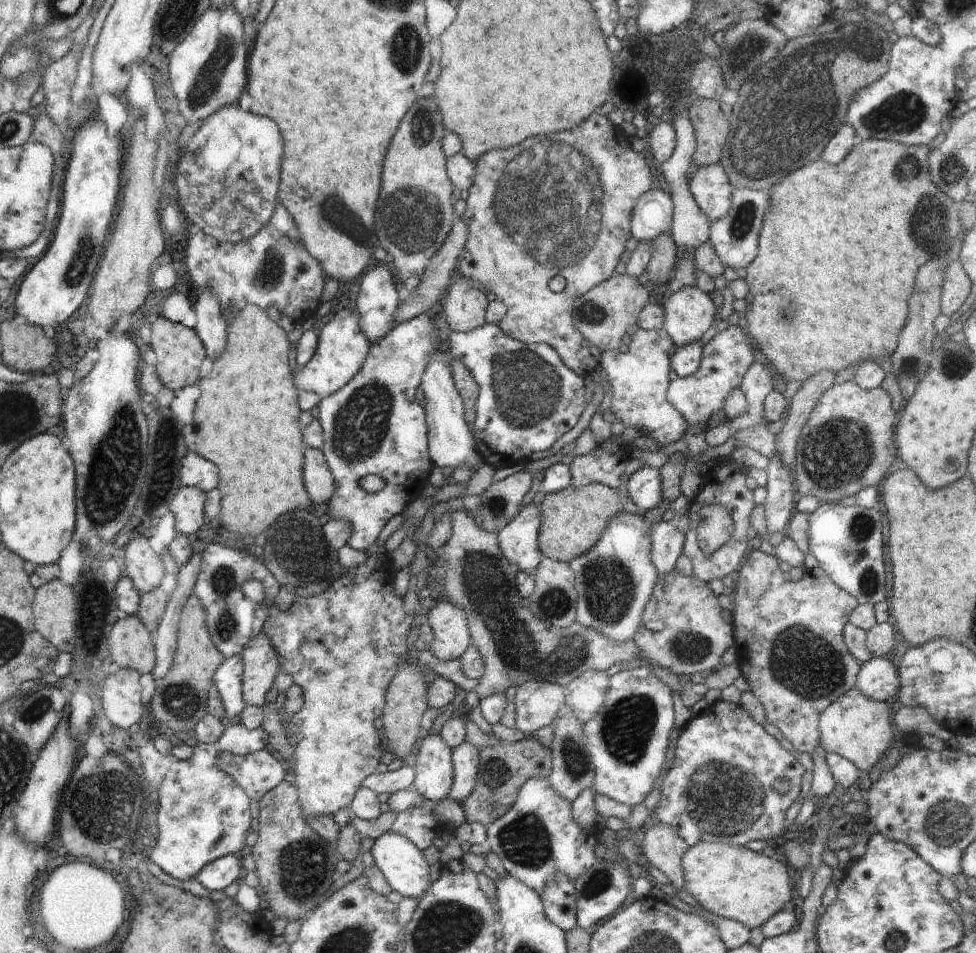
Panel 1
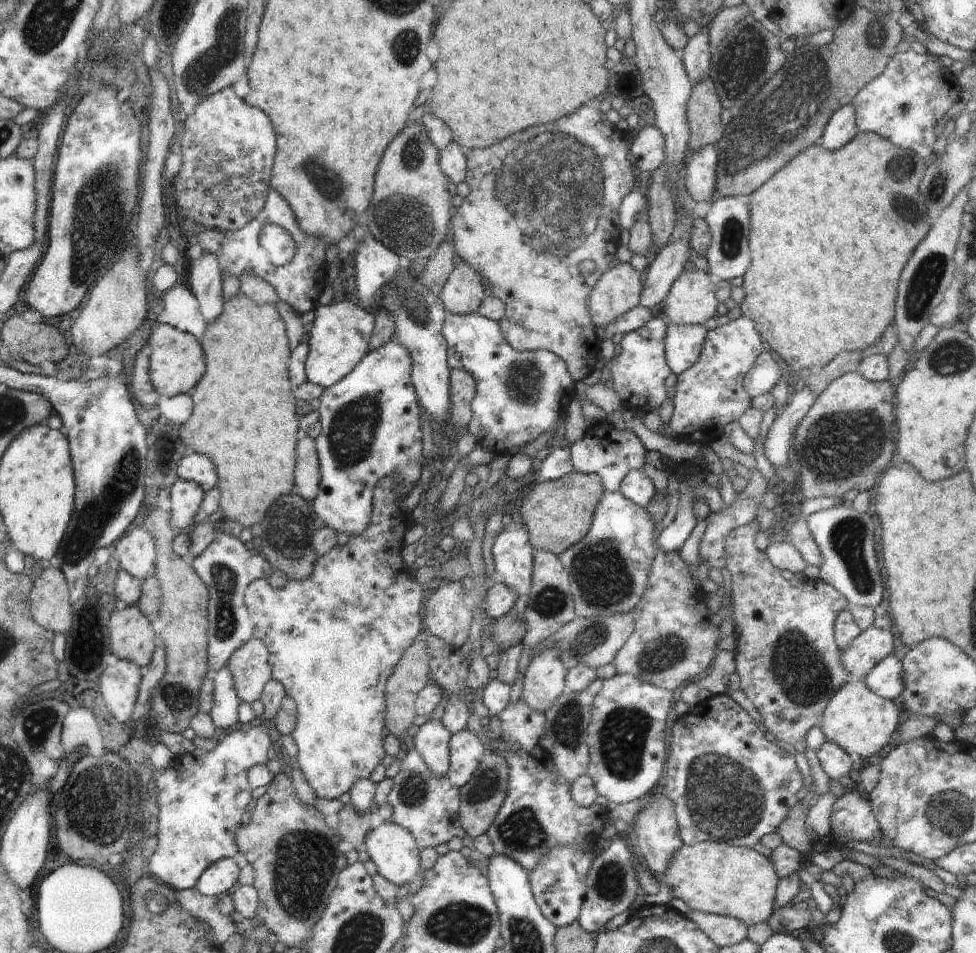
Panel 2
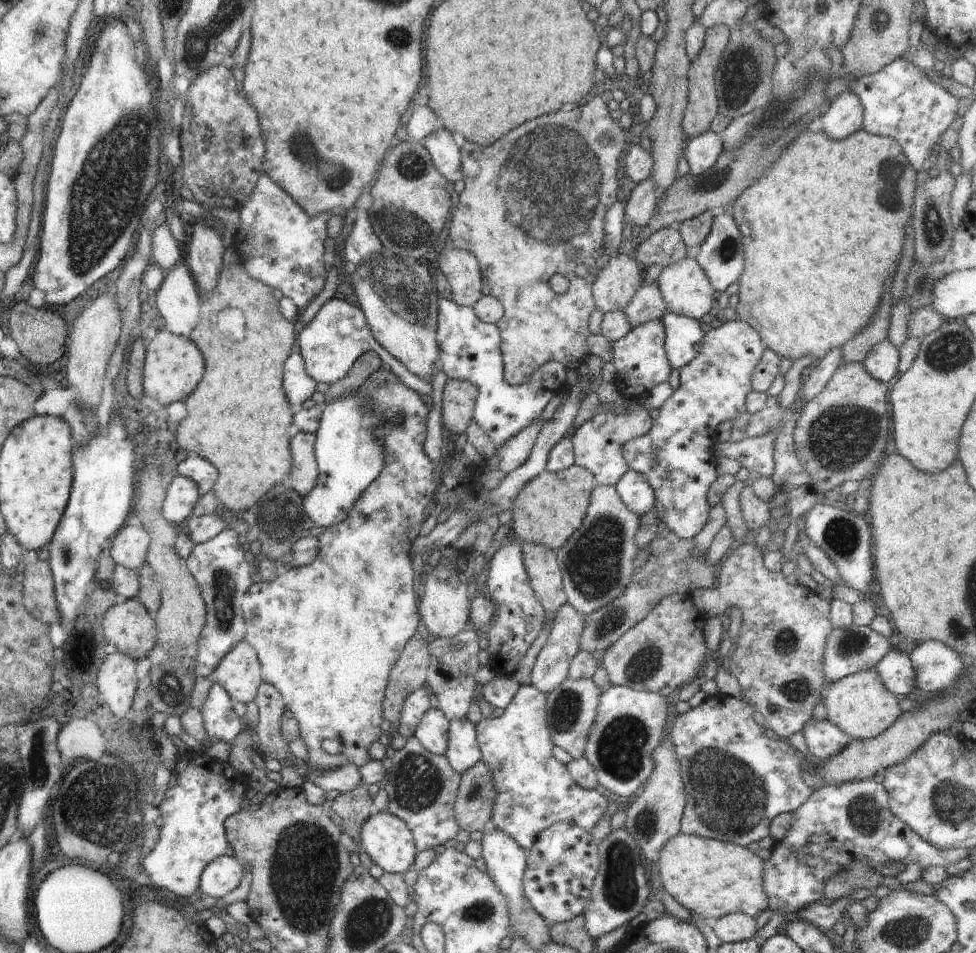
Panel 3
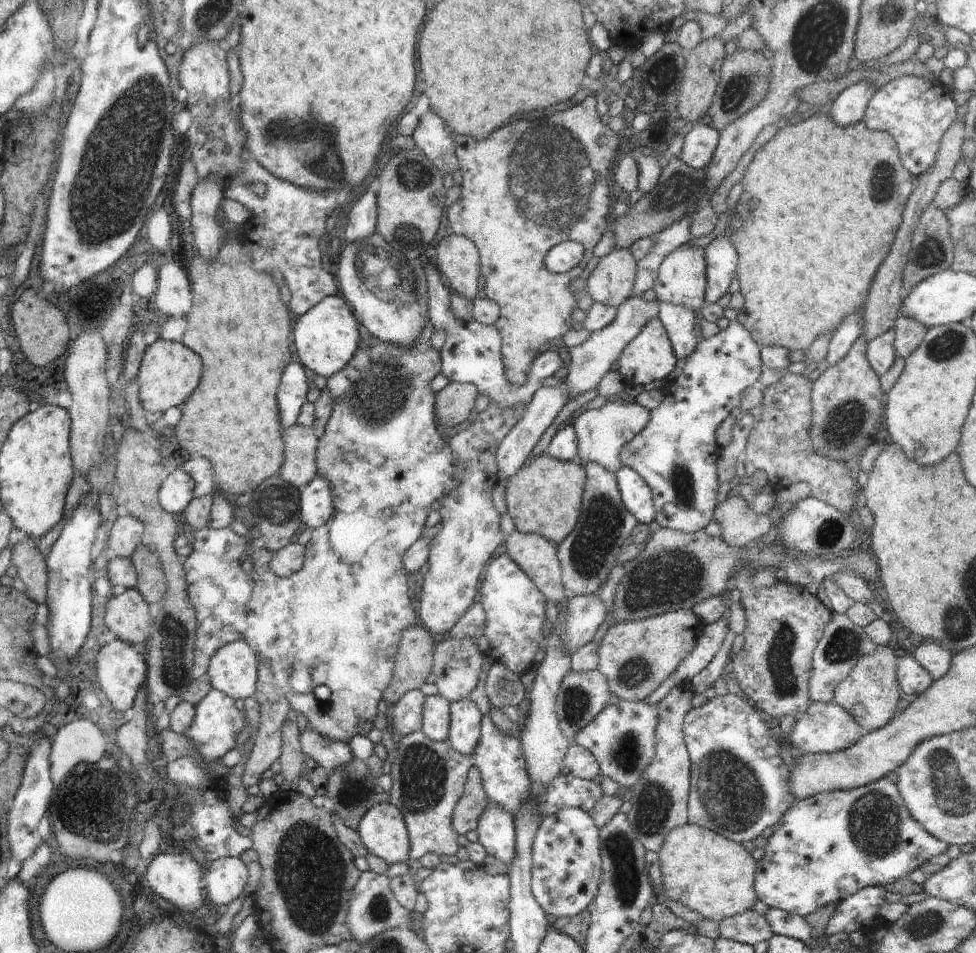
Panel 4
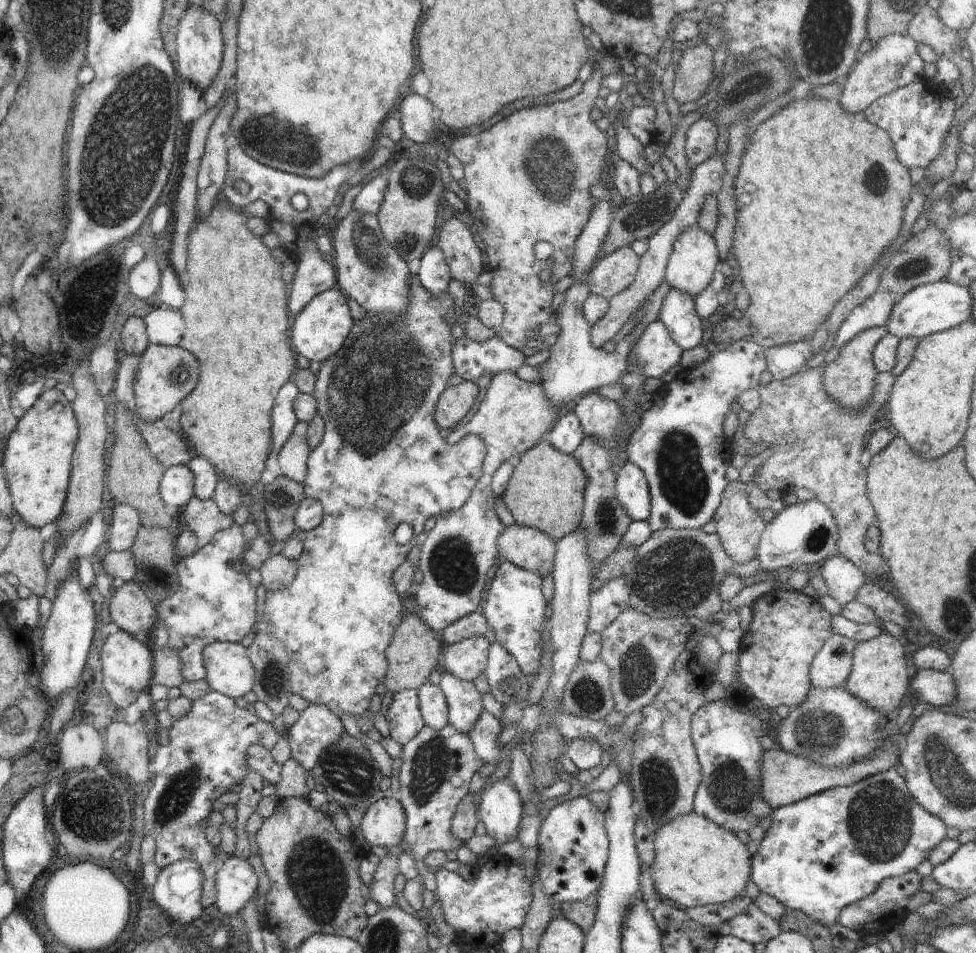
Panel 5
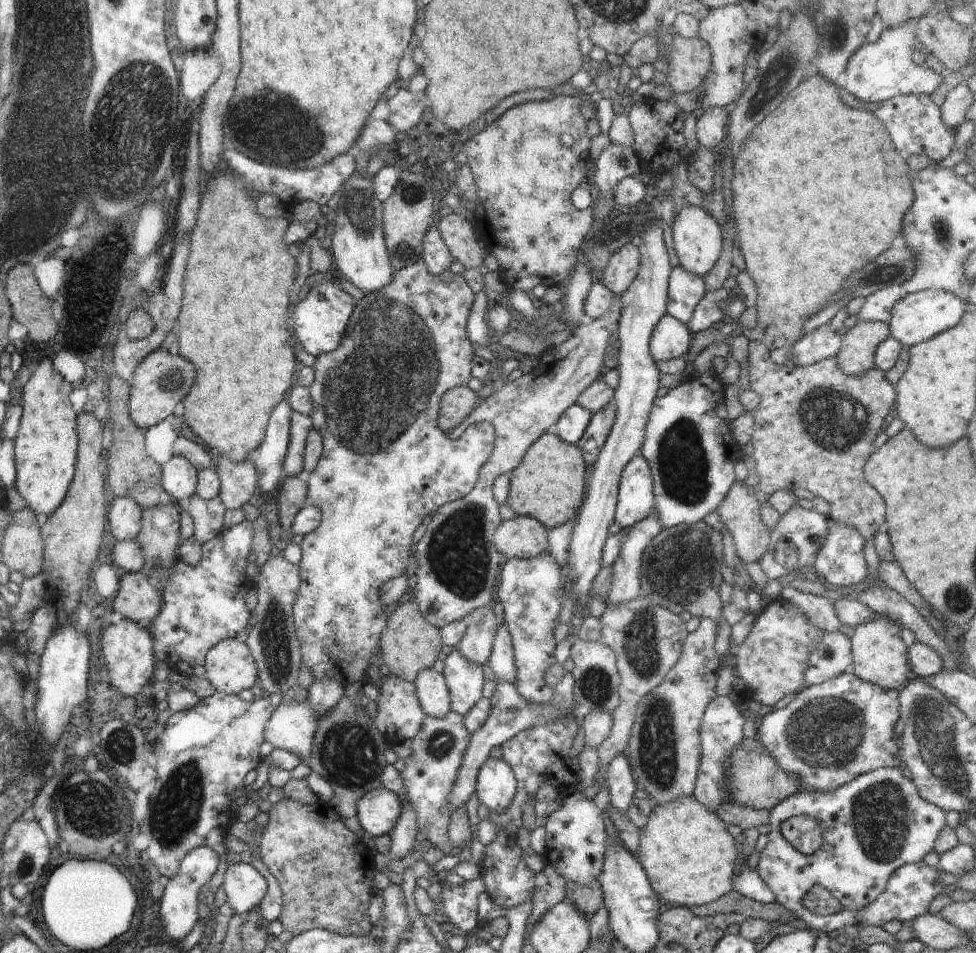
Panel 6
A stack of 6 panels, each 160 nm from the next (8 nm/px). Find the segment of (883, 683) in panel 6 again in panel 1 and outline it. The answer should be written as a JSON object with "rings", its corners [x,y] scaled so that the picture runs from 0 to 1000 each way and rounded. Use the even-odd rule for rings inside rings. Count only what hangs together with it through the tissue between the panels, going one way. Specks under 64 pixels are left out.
{"rings":[[[877,722],[867,726],[852,737],[840,751],[841,784],[846,790],[852,789],[867,795],[879,809],[889,811],[917,778],[913,757],[914,746],[913,739],[895,737]]]}

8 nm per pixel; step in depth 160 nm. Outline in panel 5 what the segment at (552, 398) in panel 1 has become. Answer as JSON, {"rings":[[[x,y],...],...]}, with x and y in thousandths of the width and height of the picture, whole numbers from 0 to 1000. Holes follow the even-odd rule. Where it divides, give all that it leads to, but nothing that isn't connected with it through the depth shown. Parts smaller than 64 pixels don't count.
{"rings":[[[449,257],[441,258],[432,271],[428,273],[428,277],[426,290],[439,306],[449,311],[455,305],[459,305],[459,298],[464,290],[456,274],[455,265]],[[507,350],[498,359],[487,360],[477,355],[468,355],[462,375],[467,392],[477,400],[487,400],[495,392],[504,392],[529,388],[539,382],[539,374],[535,368],[520,363]]]}

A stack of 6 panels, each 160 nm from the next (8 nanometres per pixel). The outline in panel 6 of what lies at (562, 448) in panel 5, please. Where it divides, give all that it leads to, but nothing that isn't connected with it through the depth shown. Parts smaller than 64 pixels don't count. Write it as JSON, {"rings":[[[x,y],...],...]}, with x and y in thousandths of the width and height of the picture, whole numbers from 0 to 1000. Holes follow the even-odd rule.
{"rings":[[[588,423],[579,430],[572,443],[563,449],[563,453],[570,454],[582,466],[590,466],[596,460],[602,445],[605,445],[607,435],[605,431],[601,431],[601,428],[595,427],[595,424]]]}

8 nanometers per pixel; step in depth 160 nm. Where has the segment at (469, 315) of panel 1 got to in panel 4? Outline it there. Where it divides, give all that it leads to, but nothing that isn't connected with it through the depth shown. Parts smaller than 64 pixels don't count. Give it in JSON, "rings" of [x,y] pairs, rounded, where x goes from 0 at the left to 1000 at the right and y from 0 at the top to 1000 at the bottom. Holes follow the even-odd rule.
{"rings":[[[467,244],[457,248],[449,256],[448,282],[455,290],[459,300],[486,315],[490,306],[492,268],[488,257],[478,248]]]}

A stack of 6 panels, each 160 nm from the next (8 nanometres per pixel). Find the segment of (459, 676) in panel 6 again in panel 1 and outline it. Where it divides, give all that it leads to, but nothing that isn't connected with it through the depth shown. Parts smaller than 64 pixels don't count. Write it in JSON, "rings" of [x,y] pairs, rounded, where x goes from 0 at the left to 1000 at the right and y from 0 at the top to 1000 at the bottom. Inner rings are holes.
{"rings":[[[475,778],[462,787],[464,810],[460,837],[473,844],[488,827],[491,815],[491,785]]]}

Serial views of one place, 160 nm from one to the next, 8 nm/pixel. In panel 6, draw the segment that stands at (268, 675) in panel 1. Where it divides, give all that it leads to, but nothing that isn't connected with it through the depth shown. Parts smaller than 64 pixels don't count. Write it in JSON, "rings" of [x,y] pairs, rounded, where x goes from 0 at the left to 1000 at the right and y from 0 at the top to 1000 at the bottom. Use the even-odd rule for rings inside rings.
{"rings":[[[232,671],[216,680],[210,688],[210,711],[230,728],[243,728],[262,719],[262,696],[252,675]]]}

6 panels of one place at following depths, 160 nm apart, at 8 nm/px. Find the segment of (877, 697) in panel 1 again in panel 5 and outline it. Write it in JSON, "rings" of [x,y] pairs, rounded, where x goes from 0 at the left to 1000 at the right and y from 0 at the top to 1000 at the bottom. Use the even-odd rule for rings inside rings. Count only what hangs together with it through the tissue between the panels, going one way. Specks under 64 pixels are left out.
{"rings":[[[941,702],[933,717],[942,736],[959,741],[977,740],[981,735],[981,720],[973,704]]]}

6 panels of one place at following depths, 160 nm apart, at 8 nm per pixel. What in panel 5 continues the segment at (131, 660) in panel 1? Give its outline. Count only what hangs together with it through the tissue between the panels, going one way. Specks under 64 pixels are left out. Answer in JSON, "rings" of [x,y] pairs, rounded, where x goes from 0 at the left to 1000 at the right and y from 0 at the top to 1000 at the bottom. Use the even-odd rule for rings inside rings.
{"rings":[[[131,610],[117,620],[115,627],[108,632],[113,638],[110,652],[117,653],[135,667],[141,663],[149,667],[160,658],[161,639],[141,612]]]}

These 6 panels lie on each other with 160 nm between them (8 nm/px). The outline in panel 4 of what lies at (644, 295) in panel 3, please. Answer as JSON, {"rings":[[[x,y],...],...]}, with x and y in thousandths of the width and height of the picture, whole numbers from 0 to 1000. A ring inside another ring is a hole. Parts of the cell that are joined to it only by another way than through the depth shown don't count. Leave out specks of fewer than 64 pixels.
{"rings":[[[658,311],[645,312],[641,314],[634,322],[632,322],[632,331],[629,336],[614,347],[606,348],[605,355],[597,359],[595,362],[588,364],[580,364],[582,371],[584,371],[584,383],[582,386],[582,395],[579,400],[583,405],[583,427],[576,437],[575,441],[580,441],[579,435],[586,431],[587,422],[592,413],[607,409],[613,405],[617,396],[625,389],[625,385],[631,378],[635,376],[639,364],[656,350],[661,340],[665,336],[672,335],[675,326],[675,317],[660,317]]]}

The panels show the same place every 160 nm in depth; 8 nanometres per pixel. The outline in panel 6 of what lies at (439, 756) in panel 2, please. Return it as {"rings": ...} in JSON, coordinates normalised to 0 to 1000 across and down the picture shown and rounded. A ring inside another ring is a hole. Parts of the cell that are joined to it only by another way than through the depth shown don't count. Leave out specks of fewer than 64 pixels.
{"rings":[[[444,700],[431,703],[424,716],[430,741],[436,750],[456,752],[462,745],[462,728],[453,706]]]}

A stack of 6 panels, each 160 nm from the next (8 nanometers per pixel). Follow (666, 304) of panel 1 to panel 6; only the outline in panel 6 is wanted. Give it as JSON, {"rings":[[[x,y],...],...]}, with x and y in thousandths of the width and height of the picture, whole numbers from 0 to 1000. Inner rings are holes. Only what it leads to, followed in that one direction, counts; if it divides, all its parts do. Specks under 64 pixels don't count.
{"rings":[[[705,215],[696,221],[690,232],[691,260],[696,278],[706,286],[720,290],[730,283],[741,259],[741,243],[734,230],[723,219],[713,215]]]}

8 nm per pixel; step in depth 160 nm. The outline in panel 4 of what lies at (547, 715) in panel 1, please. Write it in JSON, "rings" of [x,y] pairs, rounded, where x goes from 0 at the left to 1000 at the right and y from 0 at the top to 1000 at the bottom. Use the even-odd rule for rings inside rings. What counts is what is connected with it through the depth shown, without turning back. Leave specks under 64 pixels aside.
{"rings":[[[611,624],[586,625],[579,639],[579,654],[575,671],[586,686],[608,672],[609,665],[622,650],[622,639]]]}

